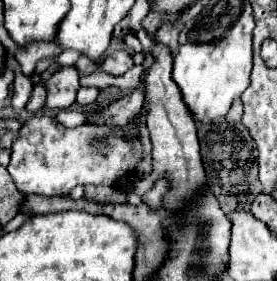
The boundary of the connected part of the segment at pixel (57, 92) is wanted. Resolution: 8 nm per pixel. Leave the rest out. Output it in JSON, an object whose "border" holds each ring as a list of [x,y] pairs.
{"border":[[[63,66],[47,82],[47,102],[49,110],[67,110],[75,104],[75,94],[79,90],[79,72],[75,66]]]}

